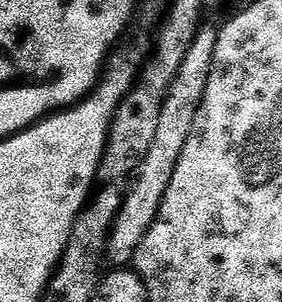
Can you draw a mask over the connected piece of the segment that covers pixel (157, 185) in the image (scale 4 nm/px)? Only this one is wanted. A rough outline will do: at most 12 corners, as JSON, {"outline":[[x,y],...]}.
{"outline":[[199,26],[164,97],[156,141],[114,222],[108,259],[133,264],[160,213],[212,73]]}

